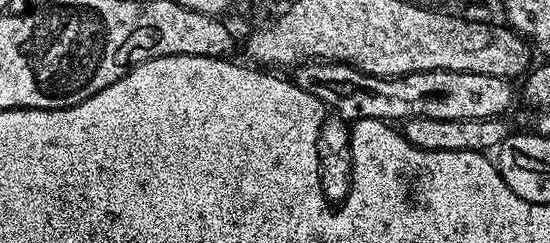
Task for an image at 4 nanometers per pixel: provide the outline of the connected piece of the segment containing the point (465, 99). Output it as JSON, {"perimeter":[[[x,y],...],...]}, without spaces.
{"perimeter":[[[313,59],[291,70],[291,80],[302,91],[317,97],[329,110],[332,109],[348,123],[362,119],[378,119],[389,123],[403,123],[409,117],[430,119],[486,119],[503,118],[512,105],[512,89],[507,80],[481,73],[459,73],[435,69],[421,73],[407,73],[405,77],[375,77],[358,71],[352,65],[339,61]]]}

